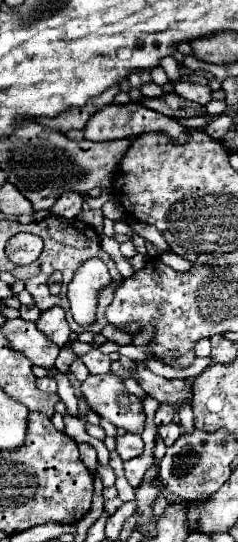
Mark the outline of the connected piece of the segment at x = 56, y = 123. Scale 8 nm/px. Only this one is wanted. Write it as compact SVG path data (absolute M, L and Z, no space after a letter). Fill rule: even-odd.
M116 84L116 86L110 88L108 92L104 92L104 94L96 96L96 98L92 98L86 106L68 108L66 112L62 112L62 114L58 114L58 116L54 116L54 118L36 118L36 122L42 124L42 126L46 126L46 128L58 130L58 132L68 132L68 130L72 130L72 128L82 130L82 128L86 126L88 118L90 118L96 110L100 110L104 104L112 104L112 100L114 100L114 96L116 96L118 92L120 92L120 86Z

